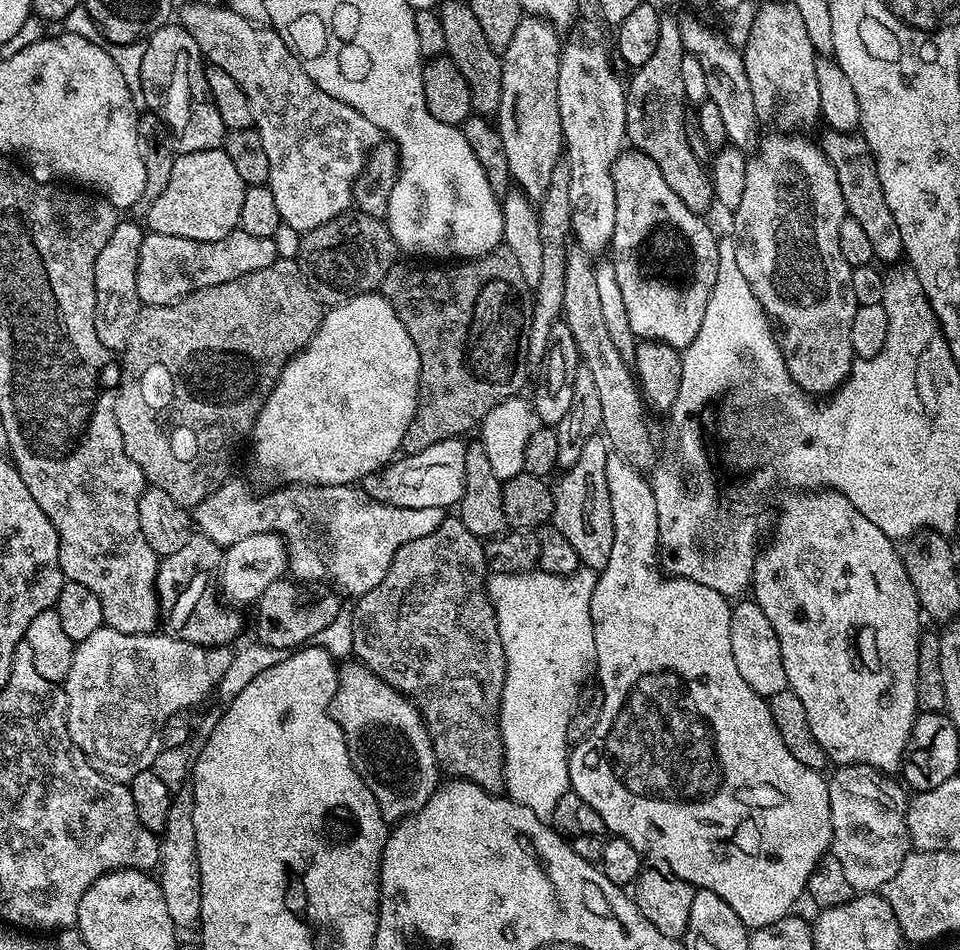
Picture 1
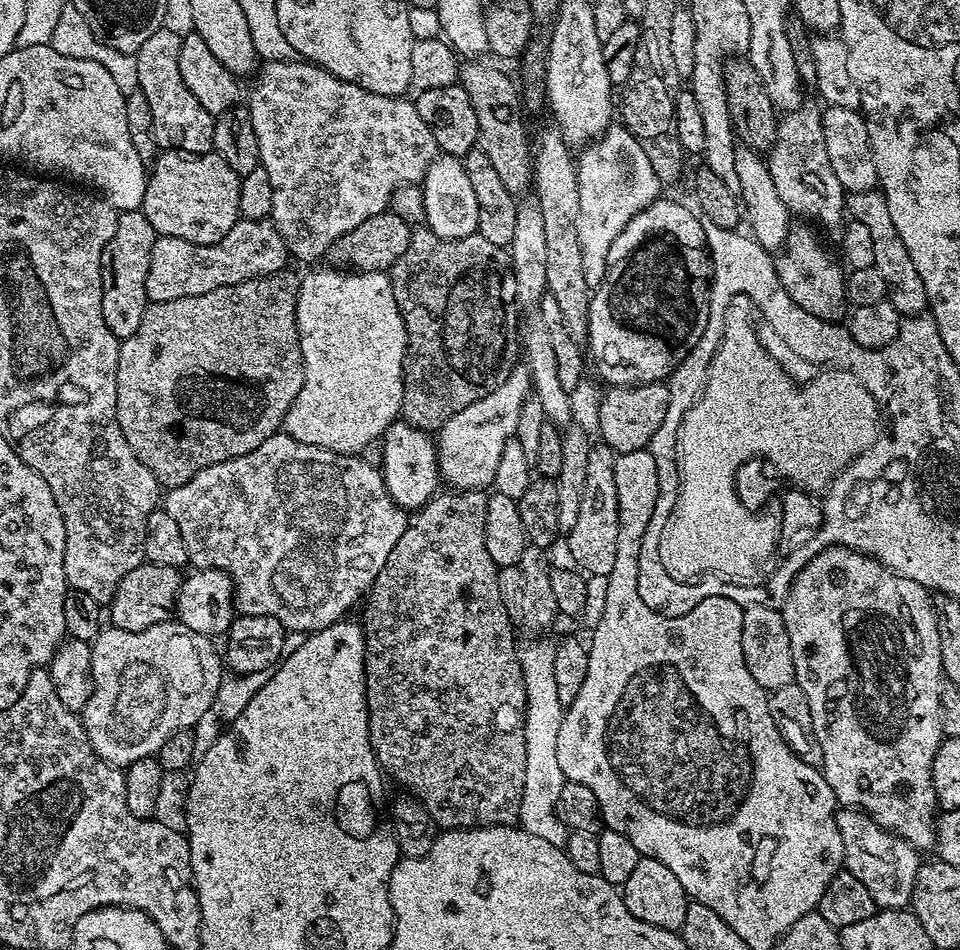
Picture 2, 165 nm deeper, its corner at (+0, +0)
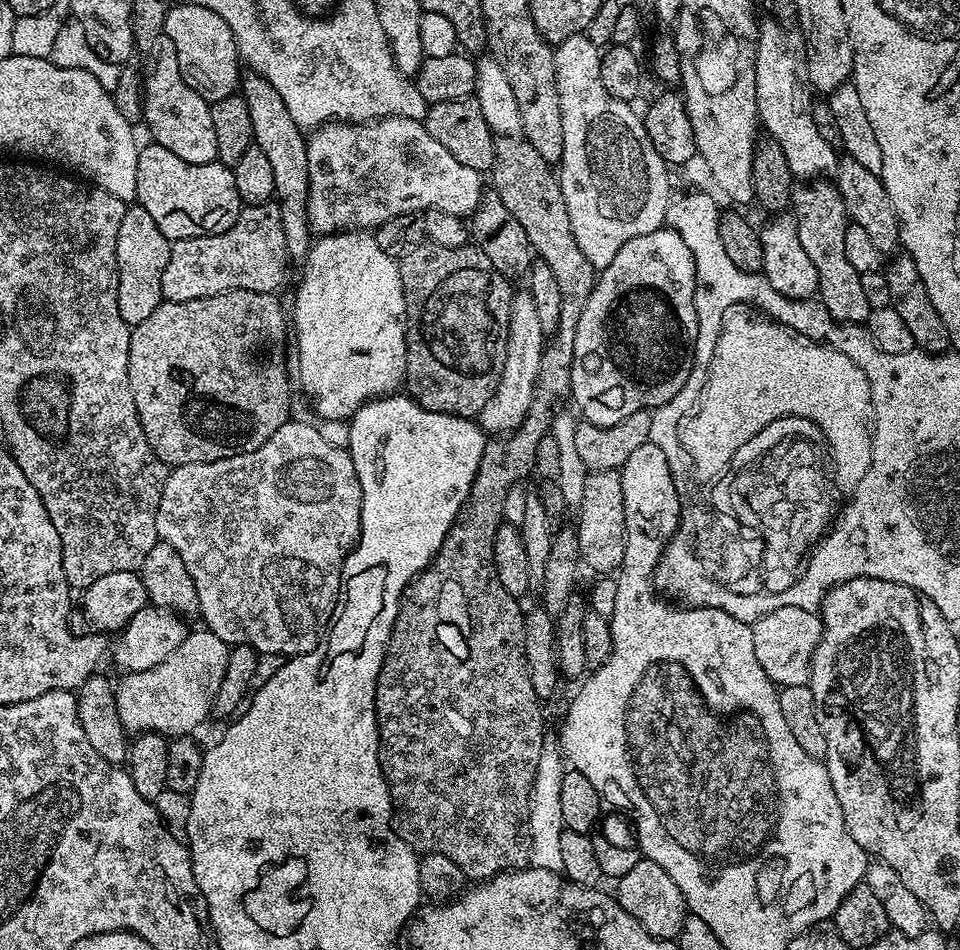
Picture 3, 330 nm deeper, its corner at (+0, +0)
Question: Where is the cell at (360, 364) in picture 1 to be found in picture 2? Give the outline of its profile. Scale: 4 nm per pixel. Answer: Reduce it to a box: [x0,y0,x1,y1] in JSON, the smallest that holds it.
[282,266,408,454]

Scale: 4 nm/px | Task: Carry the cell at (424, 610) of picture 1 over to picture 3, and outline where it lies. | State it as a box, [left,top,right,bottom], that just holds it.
[376,135,598,882]

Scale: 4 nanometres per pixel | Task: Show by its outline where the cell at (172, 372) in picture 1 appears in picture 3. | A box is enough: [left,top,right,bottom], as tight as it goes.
[128,290,293,466]

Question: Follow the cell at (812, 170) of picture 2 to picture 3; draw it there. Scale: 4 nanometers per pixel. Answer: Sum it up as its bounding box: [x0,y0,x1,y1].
[790,178,872,325]

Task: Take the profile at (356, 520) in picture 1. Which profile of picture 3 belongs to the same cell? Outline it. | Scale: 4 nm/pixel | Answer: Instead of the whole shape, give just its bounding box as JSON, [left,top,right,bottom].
[156,418,362,658]

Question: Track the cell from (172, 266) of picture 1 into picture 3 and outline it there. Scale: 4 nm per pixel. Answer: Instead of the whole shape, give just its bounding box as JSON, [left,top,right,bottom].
[162,202,290,302]

